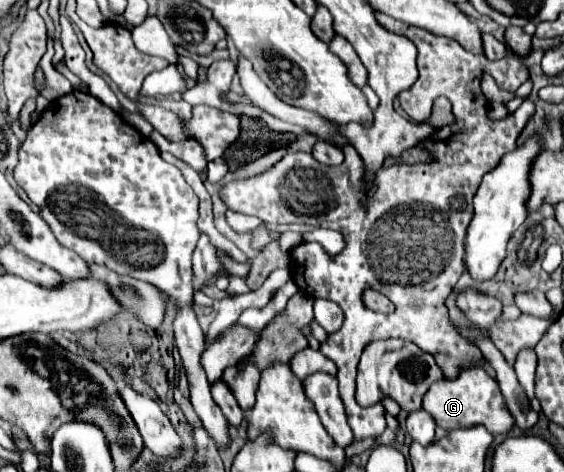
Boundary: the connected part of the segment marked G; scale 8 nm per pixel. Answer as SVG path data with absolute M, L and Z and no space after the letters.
M482 368L464 370L454 380L434 382L424 396L424 410L432 414L436 426L444 430L470 428L482 424L490 434L500 436L500 434L508 434L510 428L514 426L514 418L510 416L508 406L504 406L504 398L500 394L496 380L490 374L486 374Z

